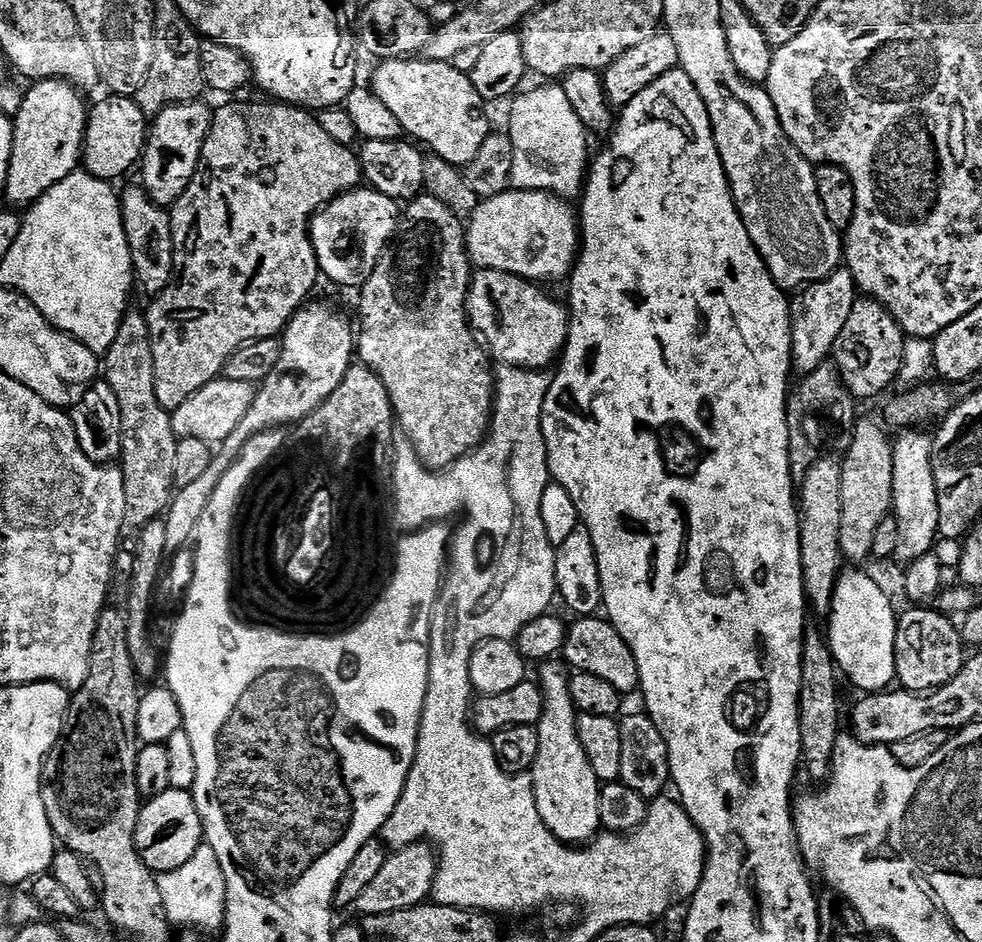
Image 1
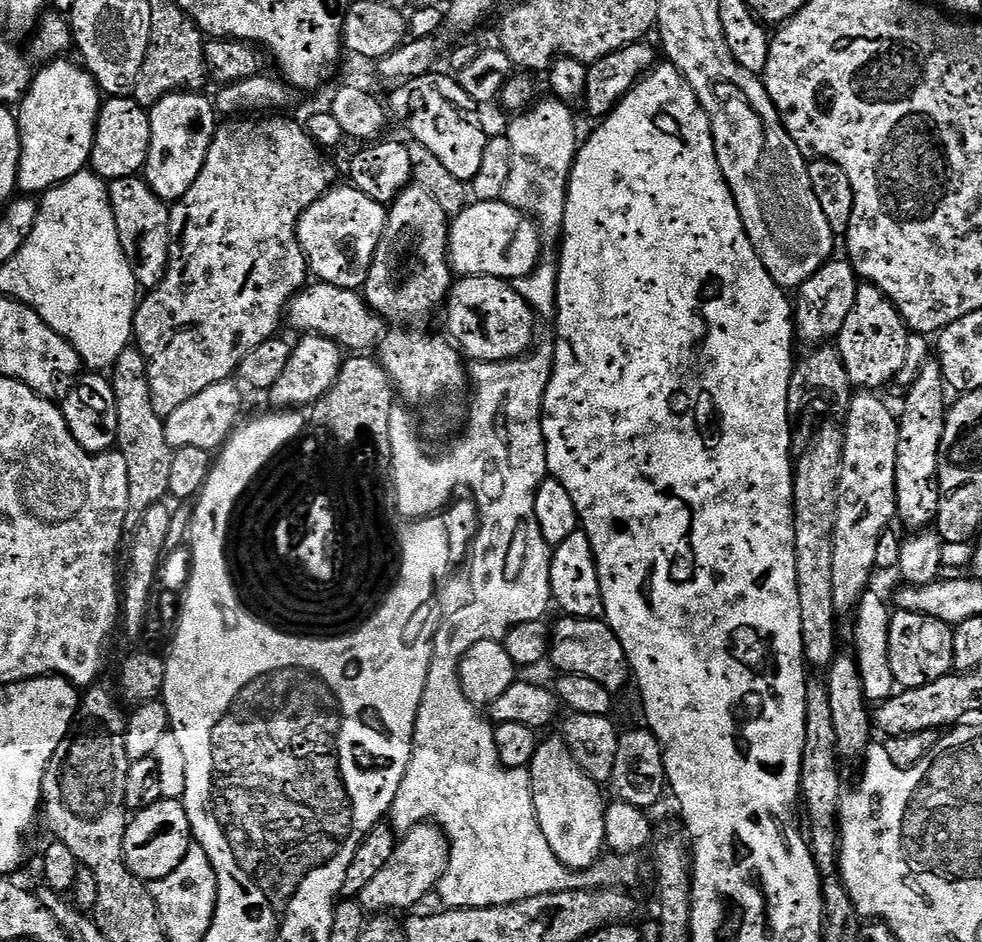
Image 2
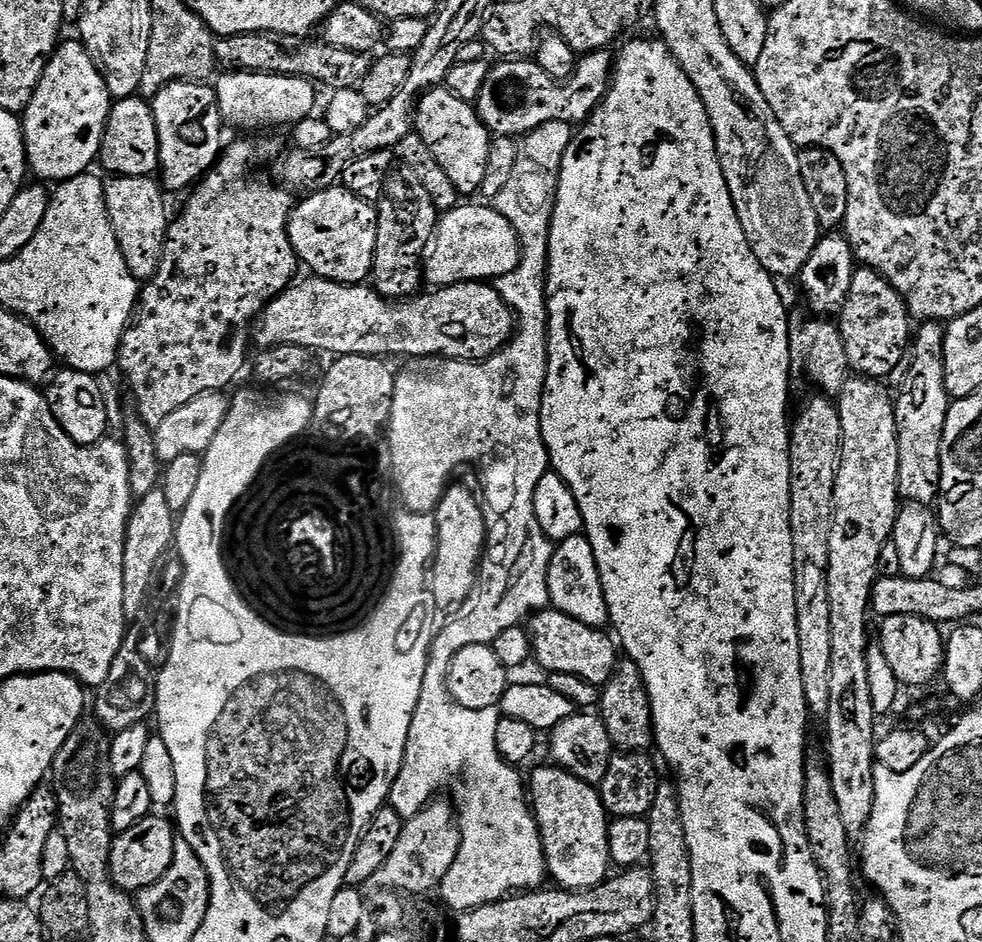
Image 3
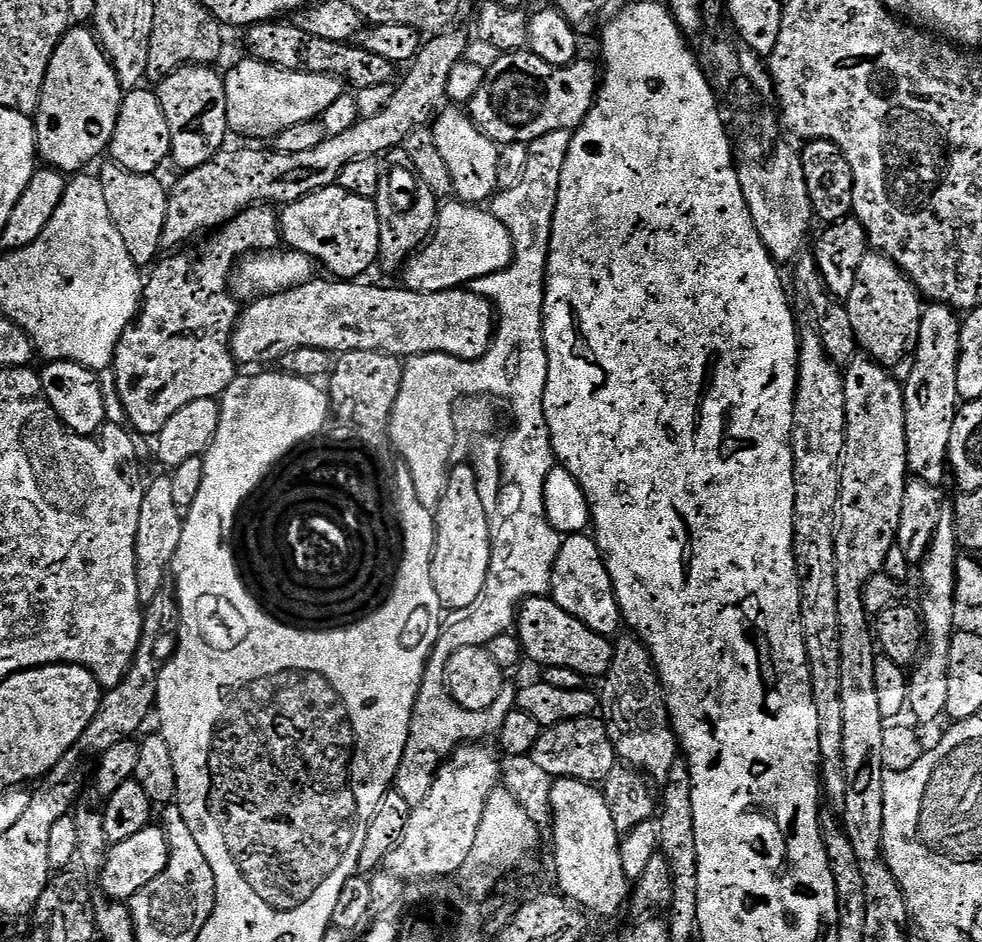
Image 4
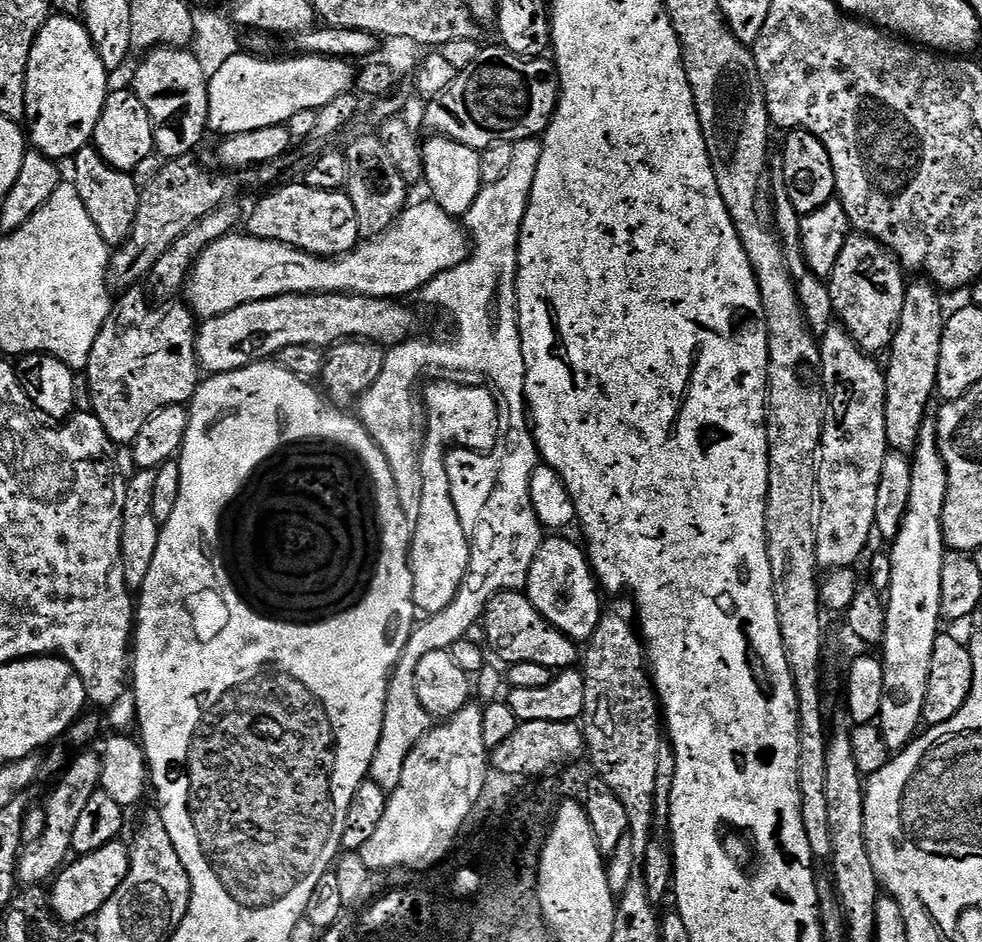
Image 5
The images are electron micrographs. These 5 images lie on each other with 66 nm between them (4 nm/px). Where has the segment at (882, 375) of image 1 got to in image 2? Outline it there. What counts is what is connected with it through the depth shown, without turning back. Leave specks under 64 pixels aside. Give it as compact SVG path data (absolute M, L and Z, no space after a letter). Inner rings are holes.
M861 283L856 289L854 310L842 322L838 337L838 351L853 389L878 390L890 383L908 364L908 336L910 329L890 298L873 284Z

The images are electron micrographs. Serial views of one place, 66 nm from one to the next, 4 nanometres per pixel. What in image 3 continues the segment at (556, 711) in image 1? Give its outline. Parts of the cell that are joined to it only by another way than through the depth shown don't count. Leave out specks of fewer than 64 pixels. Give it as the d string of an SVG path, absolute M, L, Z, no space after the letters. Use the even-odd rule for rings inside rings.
M559 766L548 768L533 767L530 774L536 778L536 790L529 791L530 806L536 823L540 827L540 839L543 842L545 867L547 873L566 890L581 891L595 888L604 882L609 875L608 864L612 859L609 854L608 826L610 818L599 791L573 772L567 772Z

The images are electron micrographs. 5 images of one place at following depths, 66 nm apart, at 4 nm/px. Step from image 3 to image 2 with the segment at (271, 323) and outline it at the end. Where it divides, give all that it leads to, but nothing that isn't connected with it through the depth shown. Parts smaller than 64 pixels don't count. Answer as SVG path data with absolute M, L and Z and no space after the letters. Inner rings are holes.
M497 276L457 279L448 293L443 312L447 335L459 345L465 357L473 356L473 361L515 360L533 347L531 305L509 281L499 280ZM319 282L309 283L296 293L295 298L288 304L286 324L297 328L297 333L300 334L330 338L335 344L339 344L341 349L351 350L356 354L375 349L386 331L385 321L381 320L380 315L359 291Z

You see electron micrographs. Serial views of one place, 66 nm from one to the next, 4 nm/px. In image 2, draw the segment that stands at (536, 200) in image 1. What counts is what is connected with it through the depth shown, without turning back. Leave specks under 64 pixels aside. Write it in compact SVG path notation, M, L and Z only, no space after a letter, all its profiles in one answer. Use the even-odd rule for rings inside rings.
M503 199L472 202L451 221L448 229L448 259L457 277L497 276L499 280L513 282L531 274L542 260L541 231L535 219L504 203Z

